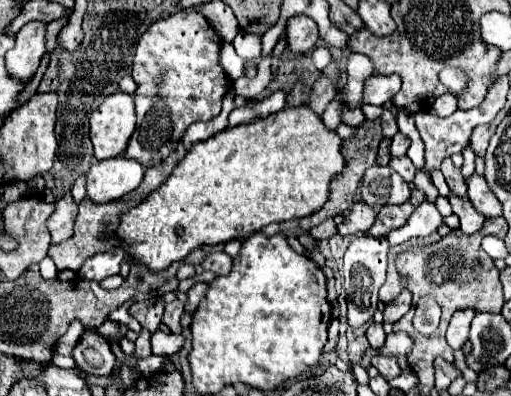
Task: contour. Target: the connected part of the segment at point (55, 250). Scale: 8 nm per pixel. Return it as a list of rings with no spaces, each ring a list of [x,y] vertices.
[[[179,143],[179,147],[167,157],[163,159],[163,163],[159,167],[151,167],[145,171],[145,177],[143,177],[143,183],[127,193],[127,197],[119,199],[119,201],[111,201],[111,203],[103,203],[103,205],[95,205],[91,203],[89,199],[83,199],[79,203],[79,213],[75,217],[75,233],[71,239],[59,243],[59,245],[51,245],[49,247],[49,257],[55,261],[57,269],[73,269],[73,271],[79,271],[81,265],[85,263],[87,257],[95,255],[95,253],[103,253],[103,251],[111,251],[115,249],[117,245],[121,245],[121,239],[117,237],[117,229],[119,229],[119,223],[121,223],[121,215],[129,209],[133,209],[135,205],[139,205],[141,201],[147,199],[147,195],[151,195],[155,189],[159,189],[159,185],[165,183],[165,179],[171,175],[171,171],[177,167],[177,163],[185,157],[185,149],[183,145]]]

